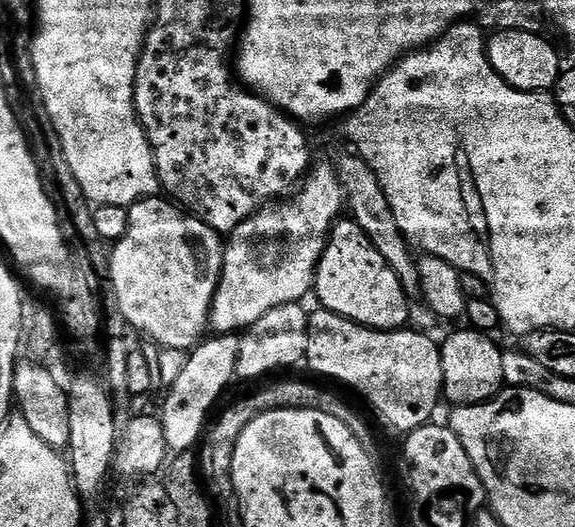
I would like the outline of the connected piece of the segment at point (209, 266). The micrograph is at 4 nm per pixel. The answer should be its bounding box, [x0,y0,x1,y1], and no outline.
[110,195,224,351]

